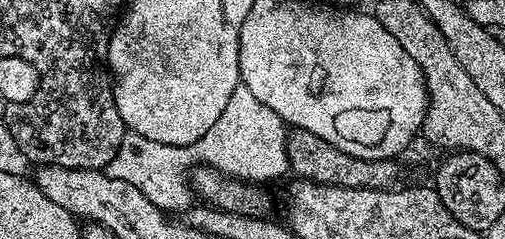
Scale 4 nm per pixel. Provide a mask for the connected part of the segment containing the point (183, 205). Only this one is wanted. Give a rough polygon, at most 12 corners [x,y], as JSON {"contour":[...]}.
{"contour":[[246,86],[197,142],[126,132],[103,172],[163,212],[195,202],[213,166],[265,184],[286,173],[286,122]]}

